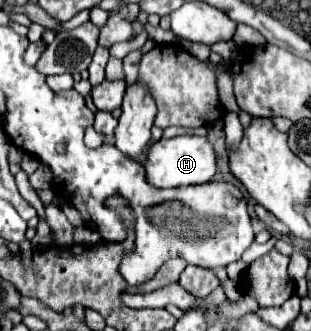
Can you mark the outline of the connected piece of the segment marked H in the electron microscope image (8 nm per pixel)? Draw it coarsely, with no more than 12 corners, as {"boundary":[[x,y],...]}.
{"boundary":[[180,135],[150,147],[154,187],[212,181],[216,153],[208,137]]}

